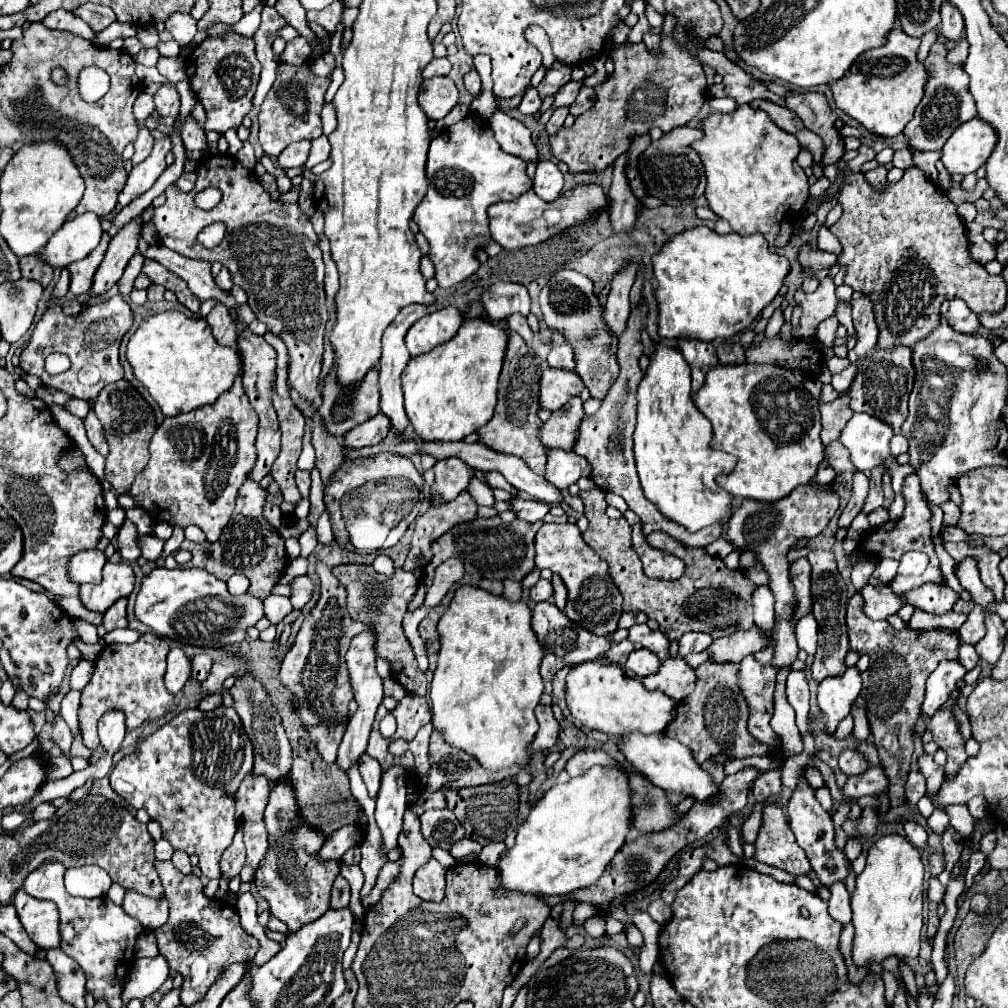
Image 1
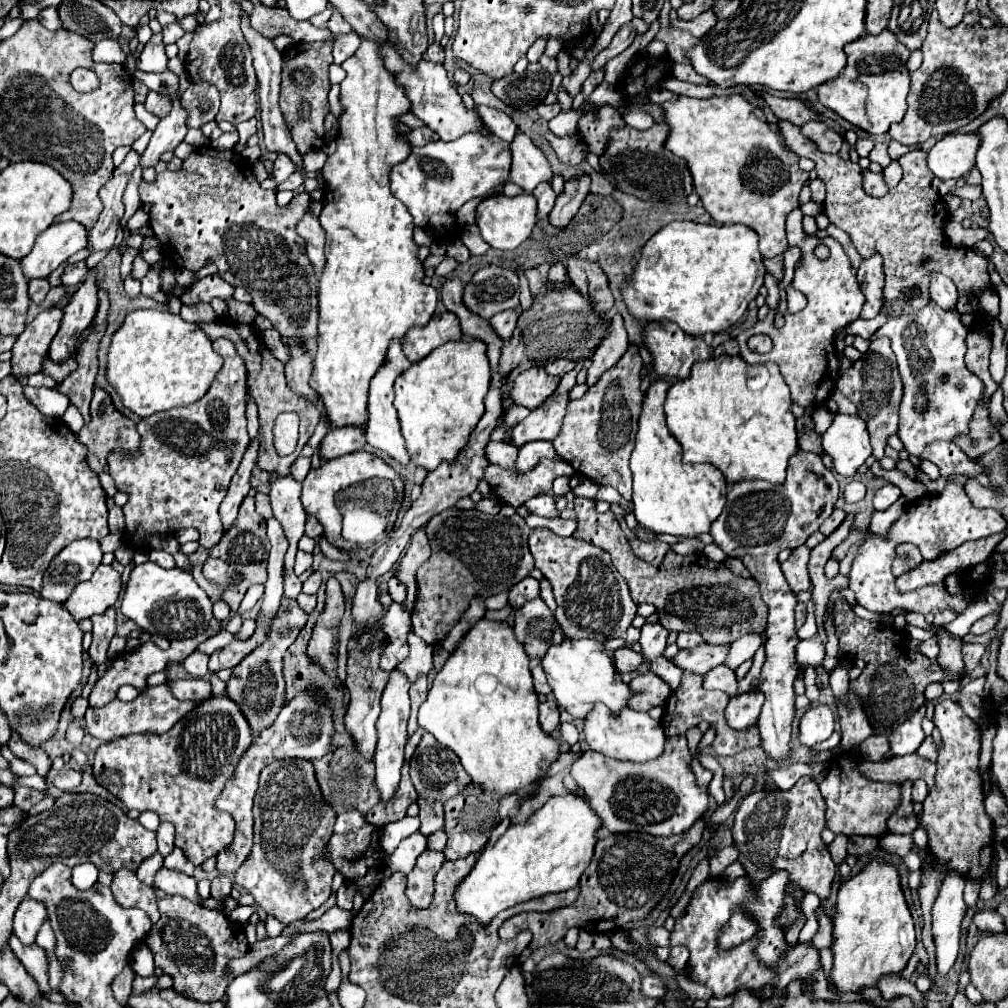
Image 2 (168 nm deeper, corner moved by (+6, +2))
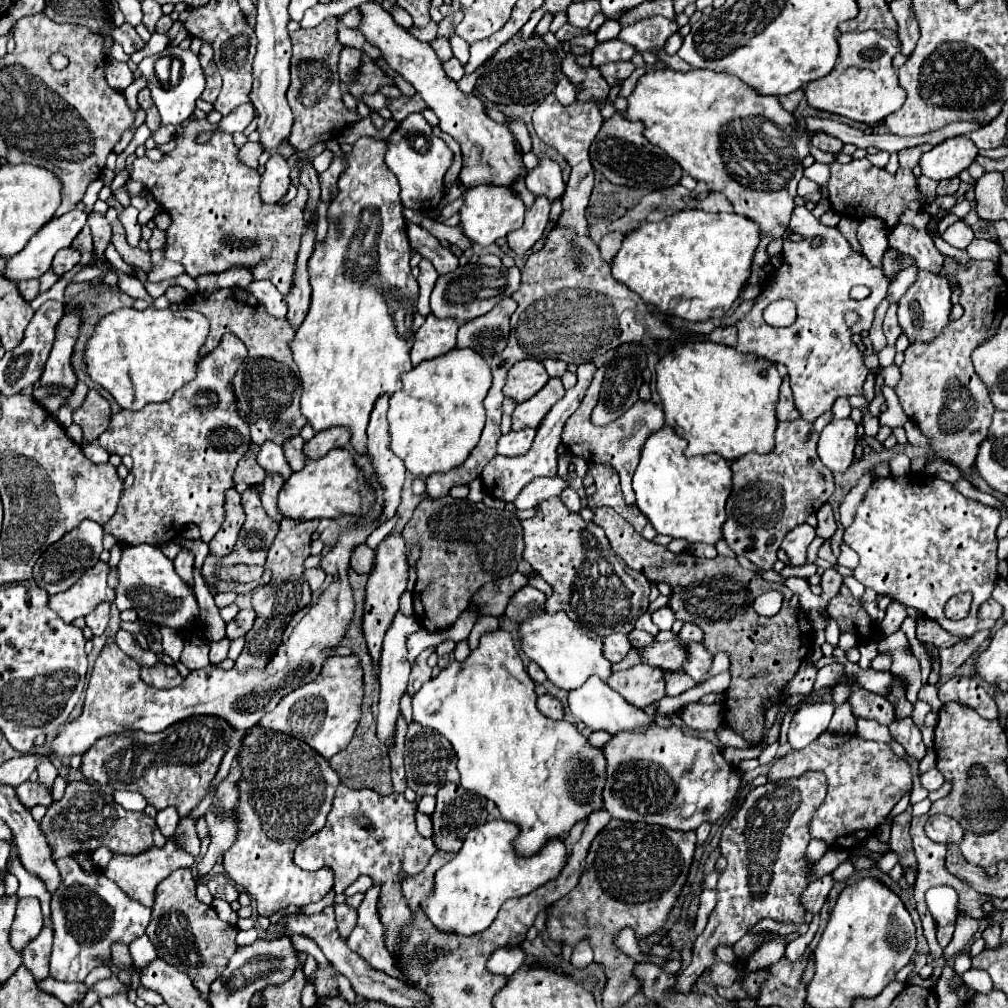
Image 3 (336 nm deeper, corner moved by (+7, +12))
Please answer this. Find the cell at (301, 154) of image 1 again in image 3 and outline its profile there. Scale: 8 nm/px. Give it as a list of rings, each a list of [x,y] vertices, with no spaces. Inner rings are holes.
[[[273,153],[265,165],[265,173],[261,177],[261,199],[265,203],[279,203],[279,199],[287,193],[289,187],[289,163],[281,153]]]

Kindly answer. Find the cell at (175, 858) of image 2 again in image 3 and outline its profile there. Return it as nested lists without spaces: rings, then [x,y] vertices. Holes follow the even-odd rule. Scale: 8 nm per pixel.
[[[169,839],[163,849],[151,847],[149,851],[145,851],[141,855],[113,855],[113,859],[109,861],[109,865],[105,867],[103,873],[111,881],[115,881],[131,899],[143,903],[145,907],[153,907],[157,883],[161,879],[165,879],[167,875],[171,875],[175,869],[191,867],[193,863],[195,863],[195,857],[189,855],[187,851],[183,851],[177,843],[173,843],[173,839]]]

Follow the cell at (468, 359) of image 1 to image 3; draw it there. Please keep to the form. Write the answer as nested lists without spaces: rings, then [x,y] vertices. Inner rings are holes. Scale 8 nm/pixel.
[[[453,349],[445,355],[439,355],[437,359],[429,359],[413,367],[411,371],[401,375],[403,387],[391,395],[389,401],[389,431],[391,431],[391,451],[395,451],[397,457],[403,459],[407,471],[411,471],[417,477],[427,477],[435,471],[449,471],[457,465],[461,465],[471,449],[477,445],[481,437],[481,429],[485,423],[485,409],[483,399],[491,387],[491,369],[487,359],[483,359],[473,349]]]

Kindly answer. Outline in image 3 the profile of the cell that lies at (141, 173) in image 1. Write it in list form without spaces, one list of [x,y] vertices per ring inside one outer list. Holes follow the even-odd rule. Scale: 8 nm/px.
[[[165,49],[163,53],[159,53],[159,55],[151,55],[151,57],[147,57],[147,59],[143,59],[141,63],[139,63],[139,71],[141,71],[141,75],[149,81],[149,89],[151,89],[151,95],[153,95],[153,101],[157,103],[157,109],[159,109],[159,113],[161,113],[161,125],[181,125],[187,117],[191,117],[193,115],[193,111],[195,111],[195,101],[201,97],[201,93],[203,93],[203,89],[205,89],[205,77],[201,75],[201,67],[199,67],[199,59],[197,59],[197,55],[195,53],[191,53],[191,51],[183,51],[183,49]],[[161,57],[175,57],[175,59],[179,59],[181,61],[181,71],[179,71],[179,81],[175,83],[175,85],[171,85],[171,83],[161,83],[159,79],[157,79],[157,75],[155,75],[155,61],[157,59],[161,59]]]

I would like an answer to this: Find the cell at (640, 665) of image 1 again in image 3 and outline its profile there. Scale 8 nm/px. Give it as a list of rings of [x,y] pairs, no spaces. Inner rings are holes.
[[[613,633],[609,637],[603,639],[603,655],[611,661],[611,663],[617,663],[621,661],[631,649],[631,643],[627,639],[627,635],[621,635],[621,633]]]

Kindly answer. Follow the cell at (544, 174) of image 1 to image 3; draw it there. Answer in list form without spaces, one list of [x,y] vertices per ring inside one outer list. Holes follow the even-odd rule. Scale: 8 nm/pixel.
[[[537,195],[533,207],[527,209],[525,213],[523,227],[507,235],[509,249],[513,249],[517,255],[523,255],[527,249],[531,249],[543,237],[543,231],[549,221],[549,211],[551,211],[549,199],[545,195]]]

